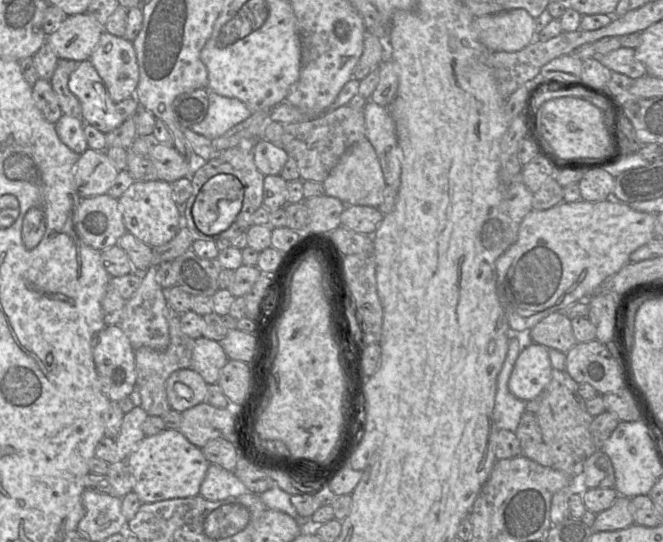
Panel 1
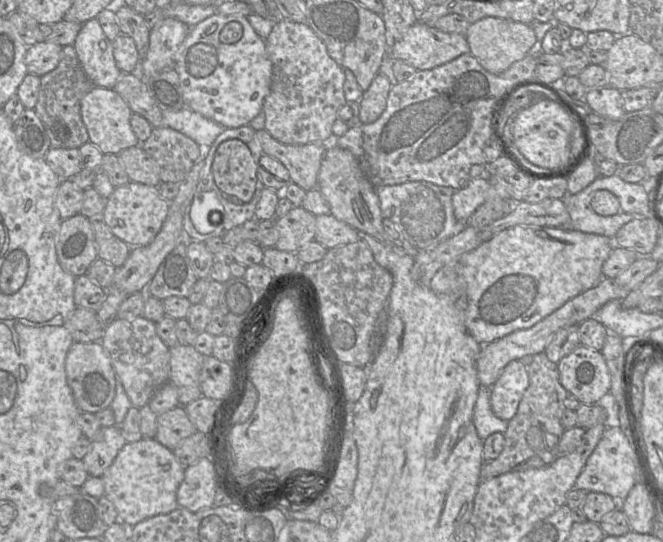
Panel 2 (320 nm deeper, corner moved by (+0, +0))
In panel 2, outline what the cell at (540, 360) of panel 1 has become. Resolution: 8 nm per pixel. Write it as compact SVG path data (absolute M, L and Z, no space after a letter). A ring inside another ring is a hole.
M519 360L509 362L490 388L493 413L505 421L513 418L528 385L527 368Z

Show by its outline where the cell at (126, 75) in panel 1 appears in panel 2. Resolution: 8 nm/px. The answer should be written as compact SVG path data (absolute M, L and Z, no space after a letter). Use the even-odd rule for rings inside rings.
M97 18L82 24L73 46L94 86L113 89L122 72L115 63L112 41L105 35Z

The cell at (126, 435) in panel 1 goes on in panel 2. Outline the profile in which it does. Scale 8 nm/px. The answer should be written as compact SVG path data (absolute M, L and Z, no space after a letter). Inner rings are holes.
M114 425L109 427L101 427L94 439L91 441L89 451L81 459L88 474L90 476L102 477L125 443L126 441L122 435L120 426Z

